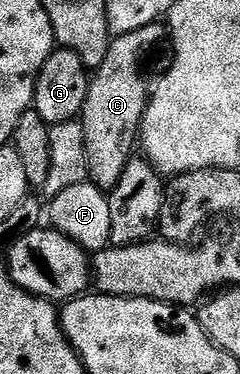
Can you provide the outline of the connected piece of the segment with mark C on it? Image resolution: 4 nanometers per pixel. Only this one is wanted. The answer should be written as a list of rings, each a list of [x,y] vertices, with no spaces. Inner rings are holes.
[[[162,23],[140,27],[140,31],[128,31],[128,35],[114,37],[104,63],[93,70],[80,122],[84,147],[87,149],[88,180],[97,189],[114,189],[116,183],[120,183],[120,175],[124,175],[124,167],[128,167],[131,157],[135,156],[148,100],[148,85],[146,89],[146,81],[142,78],[142,60],[162,40],[165,42],[167,37],[167,26]]]

